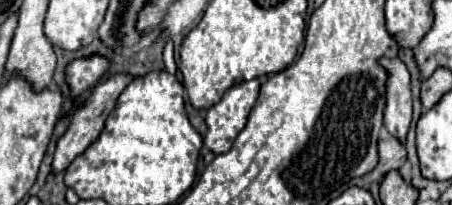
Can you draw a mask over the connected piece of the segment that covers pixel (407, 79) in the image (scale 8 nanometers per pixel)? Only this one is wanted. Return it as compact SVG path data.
M381 58L379 64L387 72L385 128L405 142L405 134L411 124L411 76L399 58Z

